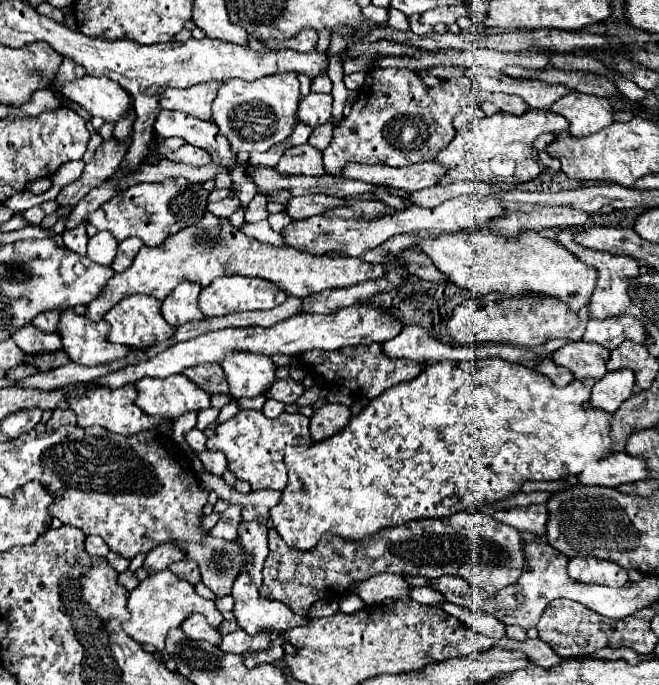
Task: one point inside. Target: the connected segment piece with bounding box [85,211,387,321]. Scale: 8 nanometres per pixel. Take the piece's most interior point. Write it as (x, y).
(213, 248)

